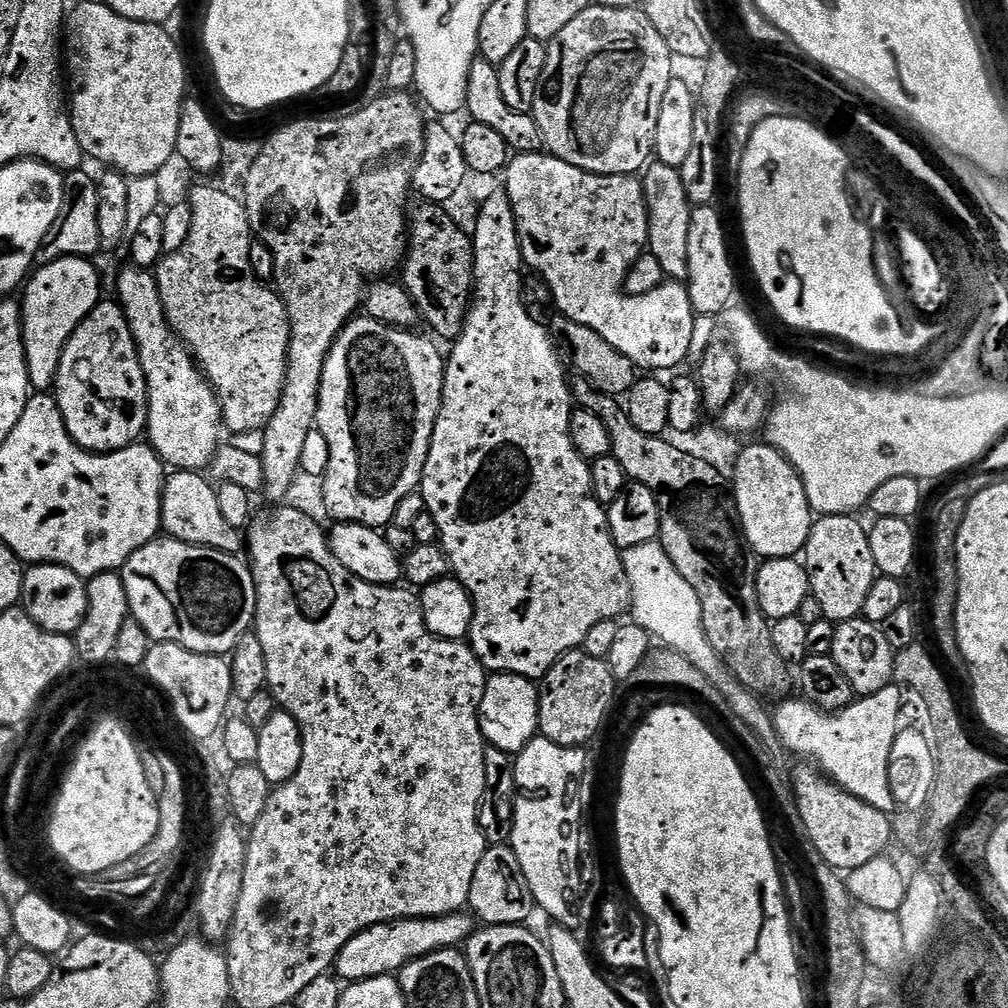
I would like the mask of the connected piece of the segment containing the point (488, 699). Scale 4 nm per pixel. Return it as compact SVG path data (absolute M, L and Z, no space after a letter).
M509 672L489 675L480 703L480 729L491 747L518 754L540 731L540 694L537 685L525 676Z

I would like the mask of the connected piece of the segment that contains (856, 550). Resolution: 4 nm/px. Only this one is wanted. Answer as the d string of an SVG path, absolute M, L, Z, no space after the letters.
M855 515L820 516L813 523L812 533L802 553L808 570L811 595L820 603L823 619L843 622L855 620L864 611L866 594L878 575L874 554L870 552L868 528L856 521Z

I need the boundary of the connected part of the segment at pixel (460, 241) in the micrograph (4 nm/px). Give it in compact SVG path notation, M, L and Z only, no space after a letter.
M427 202L417 205L410 212L411 247L402 261L402 283L412 296L422 320L433 328L431 331L441 341L452 342L464 332L470 301L474 296L476 254L472 247L472 236L464 233L448 217L447 207Z

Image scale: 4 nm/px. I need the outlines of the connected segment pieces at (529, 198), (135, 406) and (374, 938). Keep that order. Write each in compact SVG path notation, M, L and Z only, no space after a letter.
M541 150L513 155L504 178L504 191L510 196L515 212L521 259L546 280L565 319L590 326L610 346L622 350L622 354L633 360L640 370L676 368L684 359L689 359L698 317L690 302L687 285L666 280L648 294L628 295L624 291L629 269L648 245L648 206L643 181L639 177L594 175Z
M119 303L97 304L65 344L54 395L70 438L85 452L117 452L145 435L148 379Z
M467 911L451 912L445 916L424 916L420 920L391 920L360 932L336 956L334 972L344 982L369 980L375 976L390 976L412 960L422 958L443 948L459 949L474 931L474 920Z

